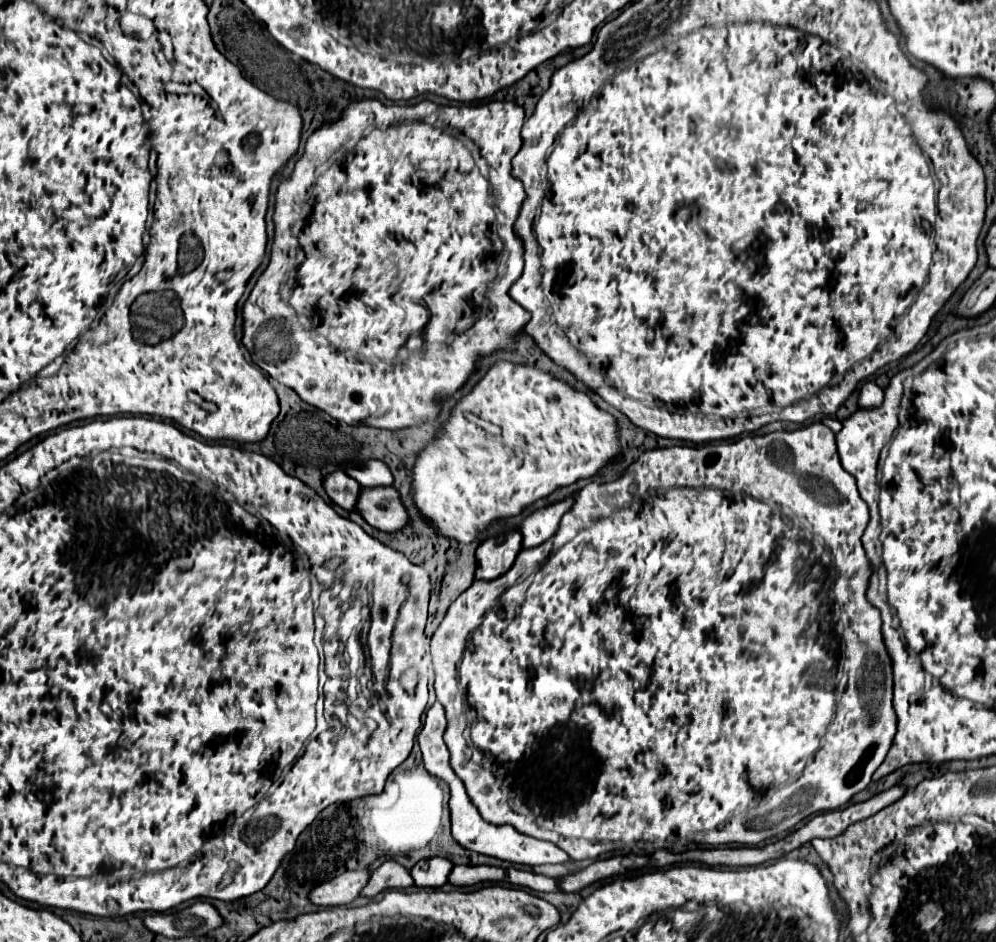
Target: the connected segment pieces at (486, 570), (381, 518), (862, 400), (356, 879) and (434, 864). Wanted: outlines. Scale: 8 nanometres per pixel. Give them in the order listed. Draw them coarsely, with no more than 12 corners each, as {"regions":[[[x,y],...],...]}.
{"regions":[[[509,532],[477,548],[475,580],[503,576],[521,552]],[[391,486],[361,488],[355,512],[383,532],[407,524]],[[865,382],[859,394],[861,410],[879,408],[883,390]],[[369,870],[343,872],[315,886],[315,906],[345,906],[359,896]],[[447,858],[421,860],[411,868],[413,884],[439,888],[453,864]]]}

